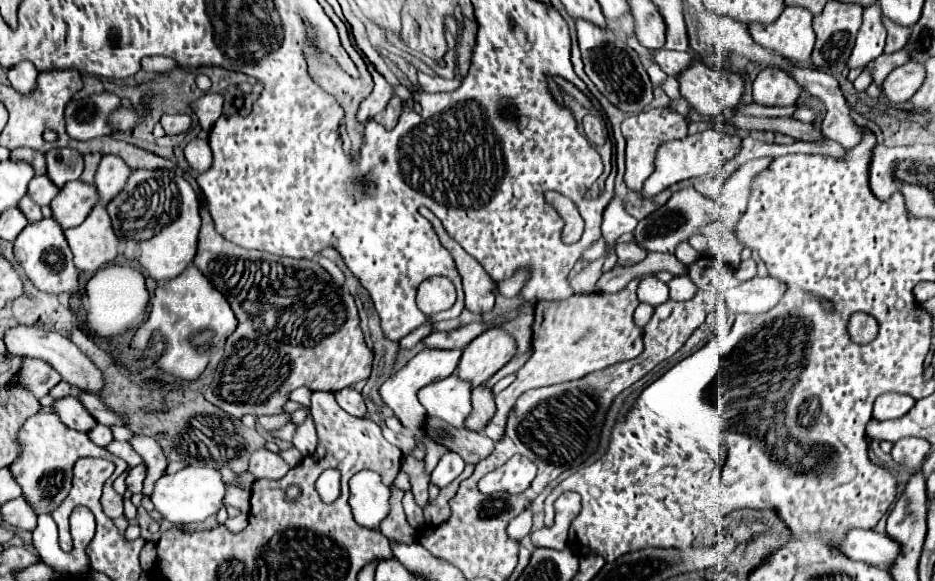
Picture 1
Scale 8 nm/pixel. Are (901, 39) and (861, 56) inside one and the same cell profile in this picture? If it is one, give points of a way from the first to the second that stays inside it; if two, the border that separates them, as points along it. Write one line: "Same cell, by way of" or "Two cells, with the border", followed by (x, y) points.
Two cells, with the border (883, 18), (883, 24), (887, 29), (887, 39), (885, 42), (883, 53)

